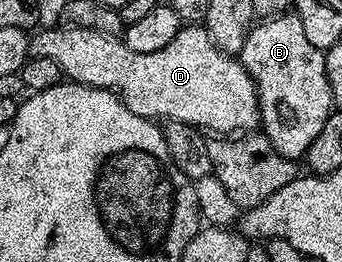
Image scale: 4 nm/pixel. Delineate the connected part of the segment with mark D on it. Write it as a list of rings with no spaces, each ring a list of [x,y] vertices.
[[[46,26],[30,36],[30,55],[52,58],[52,62],[60,66],[67,81],[115,92],[124,106],[132,110],[132,114],[151,118],[162,116],[163,121],[184,122],[206,134],[242,134],[247,130],[257,129],[260,124],[258,91],[254,88],[252,78],[244,70],[241,59],[220,51],[202,26],[184,26],[176,34],[176,38],[172,38],[172,42],[164,46],[164,50],[152,50],[152,54],[136,54],[136,50],[128,50],[125,39],[105,36],[96,30]]]

